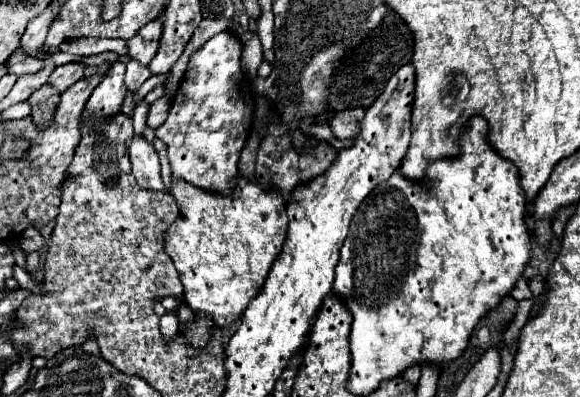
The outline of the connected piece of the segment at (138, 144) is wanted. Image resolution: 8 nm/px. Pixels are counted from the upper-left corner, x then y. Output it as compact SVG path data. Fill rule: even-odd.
M134 137L130 145L130 163L132 173L140 187L152 189L152 191L166 191L162 177L160 177L160 161L158 155L144 137Z

